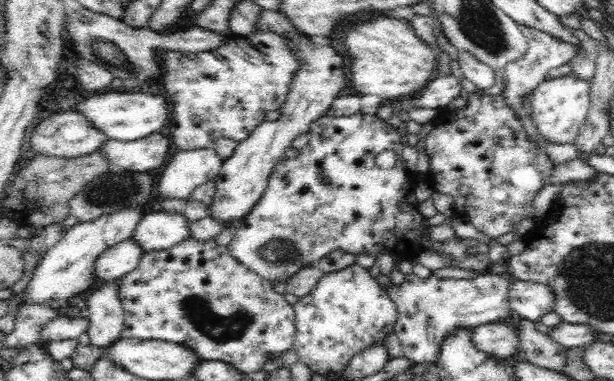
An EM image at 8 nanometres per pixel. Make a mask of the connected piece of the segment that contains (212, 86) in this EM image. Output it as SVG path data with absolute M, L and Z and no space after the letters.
M255 31L247 36L229 39L213 51L179 53L162 51L163 87L169 95L171 115L167 119L169 140L177 151L213 148L219 138L229 138L239 143L265 121L268 111L281 109L287 101L294 73L300 68L295 52L288 47L286 39L272 32Z

